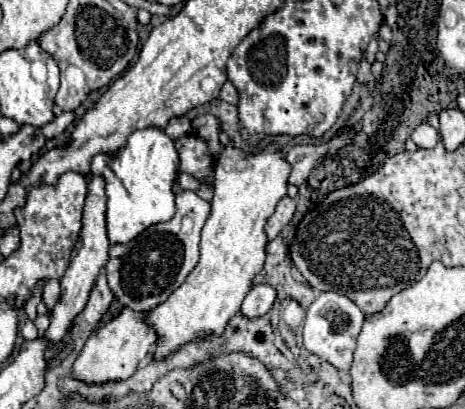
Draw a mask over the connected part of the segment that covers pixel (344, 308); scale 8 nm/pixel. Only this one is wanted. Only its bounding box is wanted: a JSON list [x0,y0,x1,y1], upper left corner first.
[304,292,364,370]

